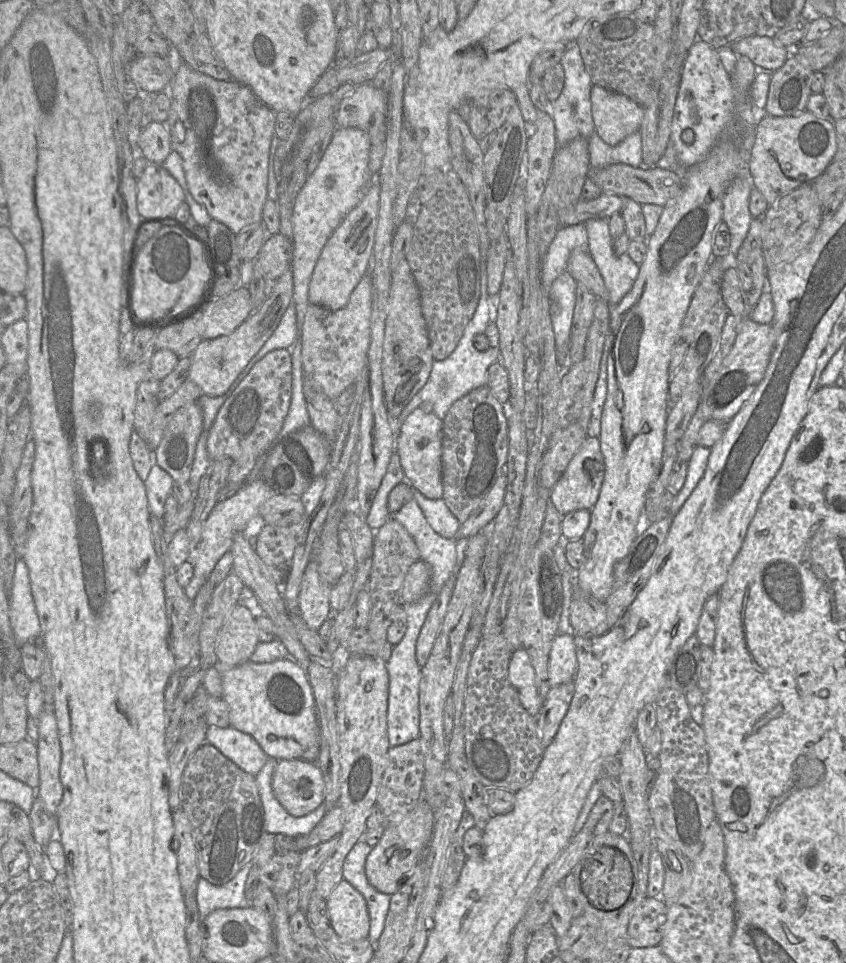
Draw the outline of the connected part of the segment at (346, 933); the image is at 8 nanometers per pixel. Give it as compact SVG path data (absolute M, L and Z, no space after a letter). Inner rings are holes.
M346 880L333 889L326 899L331 925L343 942L355 942L368 937L370 919L363 895Z

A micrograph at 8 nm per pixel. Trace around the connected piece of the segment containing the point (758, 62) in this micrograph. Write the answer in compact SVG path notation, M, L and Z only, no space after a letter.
M753 35L729 45L737 56L748 57L755 66L776 71L788 59L786 46L777 45L771 37Z

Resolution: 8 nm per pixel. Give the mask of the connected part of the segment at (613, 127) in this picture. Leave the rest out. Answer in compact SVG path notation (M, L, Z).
M593 85L591 102L595 131L605 143L617 145L640 129L645 108L626 95Z

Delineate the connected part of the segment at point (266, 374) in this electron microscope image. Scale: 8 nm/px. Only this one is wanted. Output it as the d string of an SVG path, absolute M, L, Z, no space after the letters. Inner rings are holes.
M290 349L268 352L250 370L219 409L209 431L207 452L211 461L264 456L282 429L292 396Z

